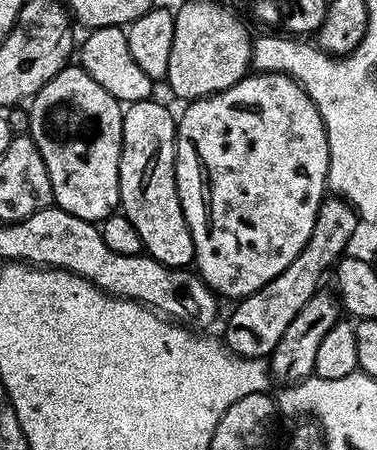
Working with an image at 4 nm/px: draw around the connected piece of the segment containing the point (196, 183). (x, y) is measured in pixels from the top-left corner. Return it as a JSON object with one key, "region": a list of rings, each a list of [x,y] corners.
{"region":[[[272,71],[262,73],[248,73],[244,79],[237,81],[237,85],[229,85],[221,93],[213,93],[204,99],[193,99],[186,104],[183,116],[178,116],[175,124],[175,140],[177,153],[175,154],[175,180],[177,193],[181,201],[181,209],[185,213],[185,221],[189,225],[189,233],[193,237],[195,246],[194,270],[204,285],[215,292],[216,296],[223,295],[230,301],[244,299],[247,295],[257,293],[269,281],[273,281],[285,269],[289,269],[291,262],[299,256],[301,249],[309,241],[315,228],[319,206],[323,204],[325,192],[328,190],[327,171],[329,170],[329,145],[327,144],[327,130],[321,121],[321,113],[317,105],[305,93],[305,89],[296,79],[287,75],[278,75]]]}

